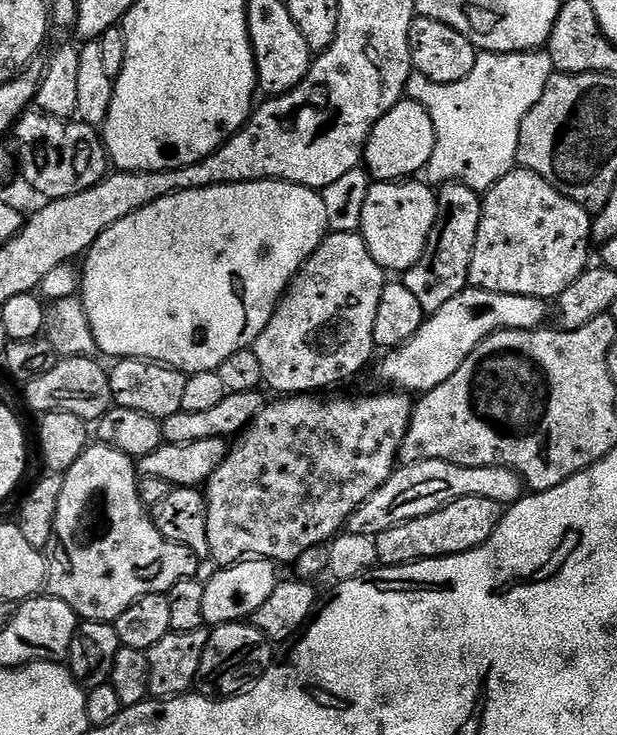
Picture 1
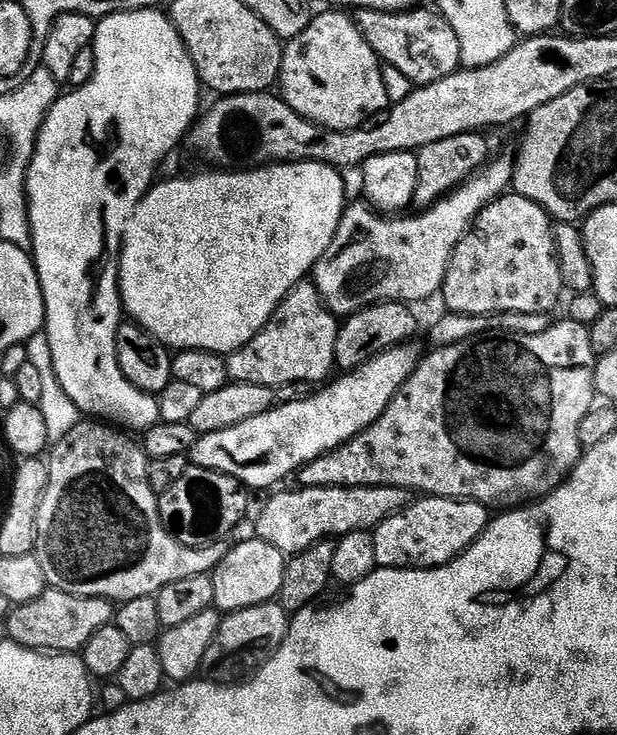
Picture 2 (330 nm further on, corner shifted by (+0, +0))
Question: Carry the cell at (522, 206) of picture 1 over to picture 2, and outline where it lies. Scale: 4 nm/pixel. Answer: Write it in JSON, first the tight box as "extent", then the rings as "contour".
{"extent":[442,191,565,316],"contour":[[[509,191],[490,202],[490,206],[478,214],[476,223],[464,235],[462,242],[458,242],[450,258],[442,289],[443,307],[449,312],[475,316],[494,316],[497,312],[551,313],[552,307],[560,300],[560,292],[565,291],[556,257],[556,243],[552,237],[553,227],[554,221],[545,208],[538,206],[538,202],[530,202],[530,198],[522,198],[516,192]]]}

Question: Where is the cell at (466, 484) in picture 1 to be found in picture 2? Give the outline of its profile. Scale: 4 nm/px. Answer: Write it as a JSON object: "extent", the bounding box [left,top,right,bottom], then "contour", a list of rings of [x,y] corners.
{"extent":[254,486,410,558],"contour":[[[296,486],[296,489],[294,489],[293,492],[280,492],[280,493],[279,492],[280,491],[277,491],[275,494],[272,494],[272,495],[277,494],[277,496],[272,496],[269,498],[268,501],[265,502],[264,509],[261,510],[260,517],[258,517],[256,520],[256,532],[254,532],[254,536],[255,536],[255,539],[261,540],[262,542],[270,542],[270,546],[274,546],[277,550],[284,553],[285,557],[288,557],[288,558],[297,556],[299,552],[305,552],[305,550],[307,550],[310,546],[314,546],[315,544],[317,544],[319,540],[332,540],[333,538],[339,538],[341,536],[345,536],[346,534],[350,534],[351,532],[372,532],[373,530],[376,529],[377,526],[381,524],[382,521],[384,521],[386,518],[390,518],[394,514],[398,514],[410,502],[410,493],[408,489],[395,488],[394,486],[366,486],[365,488],[338,488],[335,490],[330,489],[330,488],[305,488],[303,486]]]}

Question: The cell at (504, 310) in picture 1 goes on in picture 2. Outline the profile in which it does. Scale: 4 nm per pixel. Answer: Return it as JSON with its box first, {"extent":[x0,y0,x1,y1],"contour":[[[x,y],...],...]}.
{"extent":[191,342,422,490],"contour":[[[408,342],[397,344],[362,366],[340,374],[333,384],[320,386],[325,388],[318,389],[313,396],[301,395],[289,404],[277,403],[269,412],[254,414],[254,418],[246,418],[238,426],[200,436],[191,450],[191,463],[197,468],[230,474],[249,490],[275,489],[280,486],[275,484],[282,483],[287,476],[295,477],[314,458],[353,440],[384,413],[422,359],[412,346]]]}

